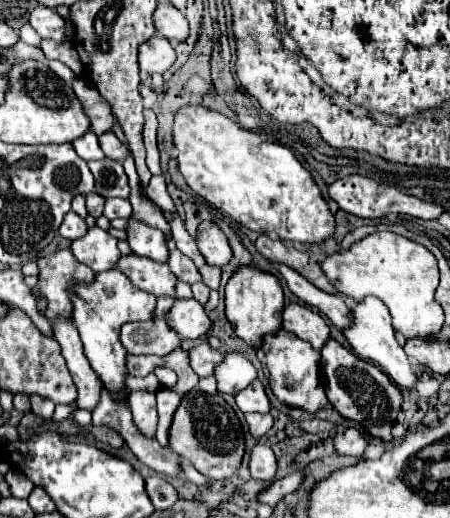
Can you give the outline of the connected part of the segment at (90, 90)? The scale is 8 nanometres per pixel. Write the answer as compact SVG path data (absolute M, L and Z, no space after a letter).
M74 80L74 92L78 100L82 100L82 106L86 108L86 114L90 114L92 132L96 136L102 136L106 132L112 132L114 128L114 114L110 110L110 104L98 94L94 84L88 80Z

